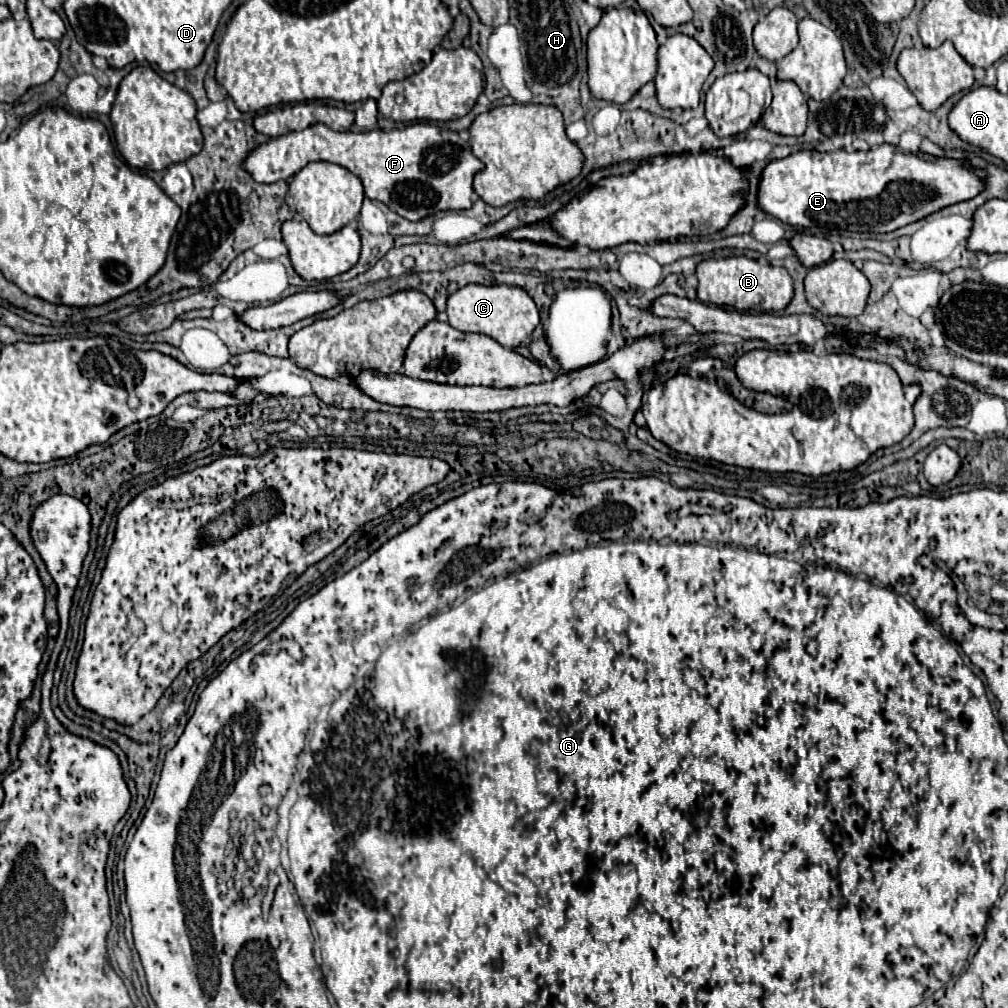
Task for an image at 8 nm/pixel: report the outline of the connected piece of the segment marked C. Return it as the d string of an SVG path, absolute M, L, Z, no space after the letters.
M467 284L461 290L453 292L447 300L447 314L449 324L461 332L479 332L495 338L499 344L507 348L517 348L525 342L535 326L539 324L539 312L533 298L519 286L505 286L505 284Z

